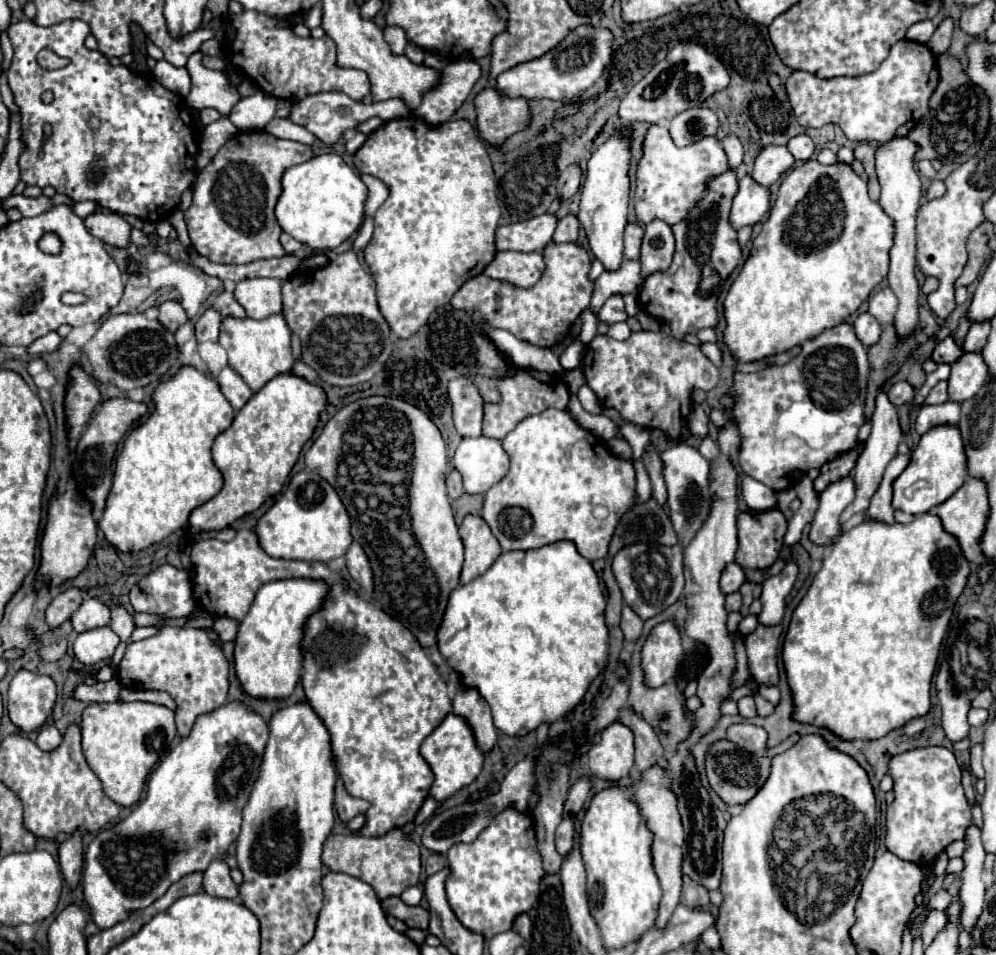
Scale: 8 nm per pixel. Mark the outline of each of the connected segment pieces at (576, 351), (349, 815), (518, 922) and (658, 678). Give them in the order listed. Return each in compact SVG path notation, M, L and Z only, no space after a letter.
M575 339L575 341L567 347L567 351L561 355L561 365L563 365L565 371L571 371L571 369L579 367L581 359L583 359L583 345L579 345L579 341Z
M337 781L337 787L335 787L335 809L337 809L337 815L343 823L349 823L357 813L361 813L363 809L369 809L371 805L363 799L355 799L351 797L345 787L341 785L341 781Z
M527 913L519 915L519 917L515 919L515 923L513 923L513 929L515 929L517 933L521 933L525 939L531 937L531 919L529 919L529 915L527 915Z
M667 621L653 627L641 651L643 683L655 689L671 681L677 673L677 663L681 655L681 633L679 629L675 629L675 623Z

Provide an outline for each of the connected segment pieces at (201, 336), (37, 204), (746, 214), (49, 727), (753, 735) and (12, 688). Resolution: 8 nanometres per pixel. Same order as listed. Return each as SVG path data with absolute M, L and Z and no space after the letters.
M209 307L199 317L199 321L195 323L195 327L197 327L197 341L199 343L203 343L203 341L217 341L219 325L221 325L221 315L213 307Z
M23 194L12 195L3 203L5 210L17 208L23 217L35 217L49 211L53 207L53 199L47 195L39 195L36 198L26 197Z
M745 175L739 181L739 193L733 199L731 225L735 229L741 229L743 225L755 225L769 211L769 201L769 187L757 183L751 175Z
M53 723L43 725L37 731L37 739L35 739L35 743L39 745L39 749L43 749L43 751L51 751L51 749L59 747L61 741L63 741L63 735L57 731L57 727Z
M737 723L727 729L727 739L739 749L745 749L749 753L761 753L767 745L767 731L751 723Z
M21 669L9 683L7 713L23 733L31 733L51 717L55 697L57 687L51 677Z

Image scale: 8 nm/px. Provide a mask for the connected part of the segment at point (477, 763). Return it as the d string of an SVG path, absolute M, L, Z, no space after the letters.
M449 713L441 721L441 725L421 743L421 755L431 765L433 773L435 773L431 797L435 797L439 801L445 801L447 797L461 791L465 785L473 783L475 777L481 773L483 757L485 757L475 741L475 735L473 735L473 729L469 727L469 723L455 713Z

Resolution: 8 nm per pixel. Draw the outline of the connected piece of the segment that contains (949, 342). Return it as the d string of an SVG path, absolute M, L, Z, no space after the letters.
M947 337L947 339L943 339L943 341L935 347L931 359L933 359L935 363L955 363L955 361L961 357L961 353L963 353L963 351L955 345L955 341L953 341L951 337Z

